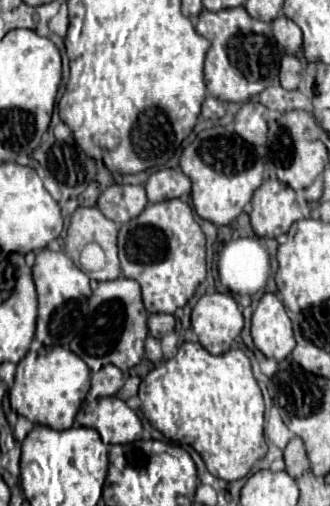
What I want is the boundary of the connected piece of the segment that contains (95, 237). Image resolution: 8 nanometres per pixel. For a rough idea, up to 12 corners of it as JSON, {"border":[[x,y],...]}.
{"border":[[78,206],[64,252],[78,264],[84,244],[98,242],[106,266],[90,278],[120,276],[118,226],[98,208]]}

